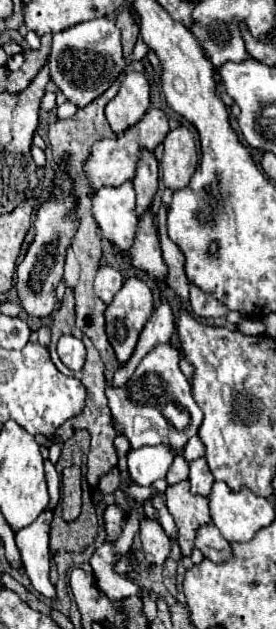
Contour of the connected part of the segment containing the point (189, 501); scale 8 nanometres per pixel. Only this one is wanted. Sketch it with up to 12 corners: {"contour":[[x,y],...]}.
{"contour":[[189,483],[167,487],[167,507],[177,525],[177,543],[191,555],[195,533],[211,521],[207,497]]}

